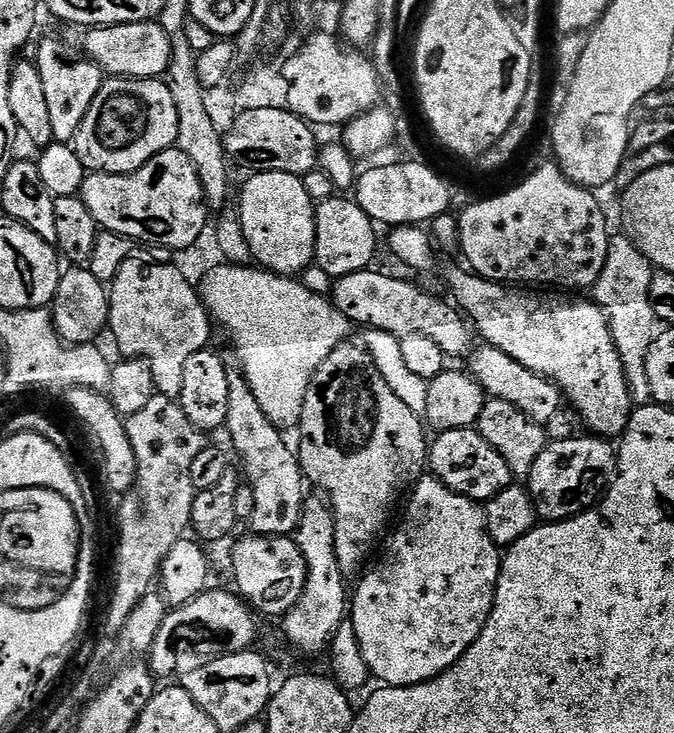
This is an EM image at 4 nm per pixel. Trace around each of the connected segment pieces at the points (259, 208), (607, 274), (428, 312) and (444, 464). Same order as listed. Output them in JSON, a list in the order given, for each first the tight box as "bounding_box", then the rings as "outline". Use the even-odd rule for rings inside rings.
[{"bounding_box":[238,172,316,277],"outline":[[[252,172],[248,177],[240,192],[238,219],[249,244],[251,259],[277,276],[295,277],[303,273],[316,258],[316,210],[310,194],[306,194],[303,179],[294,174],[276,172]]]},{"bounding_box":[590,235,658,405],"outline":[[[613,235],[608,242],[606,266],[590,292],[591,299],[608,318],[608,328],[612,332],[618,354],[622,358],[628,387],[632,390],[632,399],[637,405],[652,400],[650,382],[646,378],[646,354],[658,332],[654,306],[650,306],[650,278],[653,271],[652,261],[646,259],[644,253],[627,235]]]},{"bounding_box":[330,271,473,358],"outline":[[[376,271],[346,274],[331,285],[330,302],[349,322],[353,325],[368,324],[364,326],[377,332],[388,332],[397,338],[426,334],[426,338],[431,338],[433,342],[438,342],[438,346],[442,346],[445,357],[448,358],[463,357],[473,347],[469,321],[447,299],[439,300],[408,280],[399,280],[396,276]]]},{"bounding_box":[427,427,514,502],"outline":[[[475,427],[446,430],[431,441],[428,450],[427,467],[435,479],[440,480],[454,494],[462,494],[477,502],[492,500],[502,490],[514,483],[510,466],[506,466],[502,454],[476,432]]]}]

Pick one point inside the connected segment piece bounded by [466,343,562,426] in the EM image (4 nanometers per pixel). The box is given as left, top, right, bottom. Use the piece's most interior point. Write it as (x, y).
(501, 378)

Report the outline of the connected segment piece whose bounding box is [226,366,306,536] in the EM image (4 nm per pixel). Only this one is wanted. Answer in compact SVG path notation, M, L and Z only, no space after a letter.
M229 367L230 410L228 411L227 431L232 431L232 444L244 463L248 475L247 487L254 494L254 514L250 521L251 531L257 536L292 536L304 515L306 481L300 469L300 457L284 441L285 433L273 426L270 418L262 414L254 390L244 380L239 367Z

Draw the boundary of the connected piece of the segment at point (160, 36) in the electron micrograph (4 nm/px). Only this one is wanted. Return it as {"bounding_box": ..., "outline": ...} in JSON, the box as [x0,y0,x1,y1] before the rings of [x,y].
{"bounding_box":[87,22,172,80],"outline":[[[158,22],[92,26],[87,32],[87,59],[97,64],[101,73],[109,77],[150,80],[163,77],[168,71],[172,57],[172,37],[164,33]]]}

